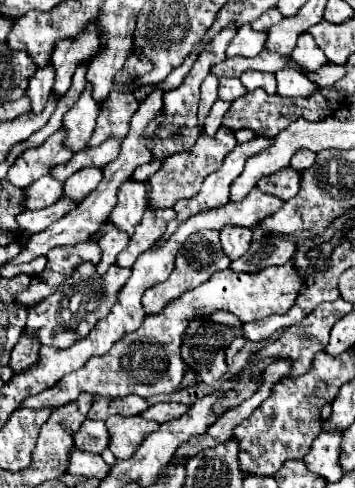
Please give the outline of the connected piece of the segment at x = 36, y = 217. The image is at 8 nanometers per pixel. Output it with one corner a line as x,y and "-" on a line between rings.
62,198
54,206
48,206
42,210
24,210
24,214
20,214
20,218
16,218
16,222
20,226
20,236
24,238
24,236
32,236
36,232
46,230
52,222
66,216
72,208
76,208
76,202

